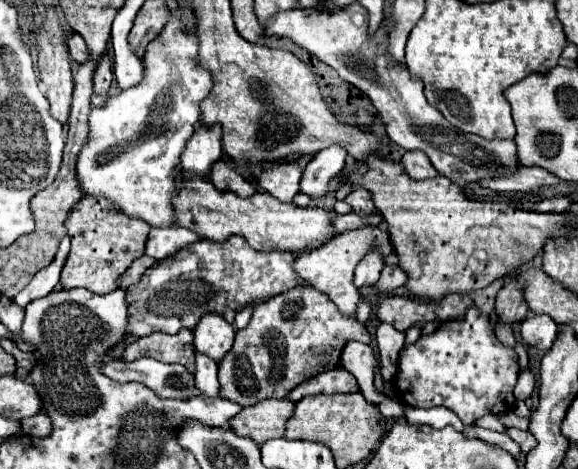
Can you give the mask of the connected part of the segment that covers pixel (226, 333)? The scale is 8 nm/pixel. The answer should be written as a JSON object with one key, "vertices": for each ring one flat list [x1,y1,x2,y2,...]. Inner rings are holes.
{"vertices":[[208,313,200,319,194,329,196,351,220,361,234,343,234,325,230,325,222,315]]}

